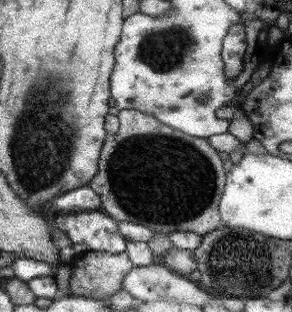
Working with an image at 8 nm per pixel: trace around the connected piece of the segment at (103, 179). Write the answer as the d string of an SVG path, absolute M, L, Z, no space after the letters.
M135 109L120 110L117 116L119 130L108 136L99 156L99 173L89 182L89 186L102 199L102 211L118 222L144 225L163 235L185 231L204 236L214 231L220 225L220 197L224 183L227 183L226 171L215 146L207 138L184 135L182 131L164 125L159 118Z

